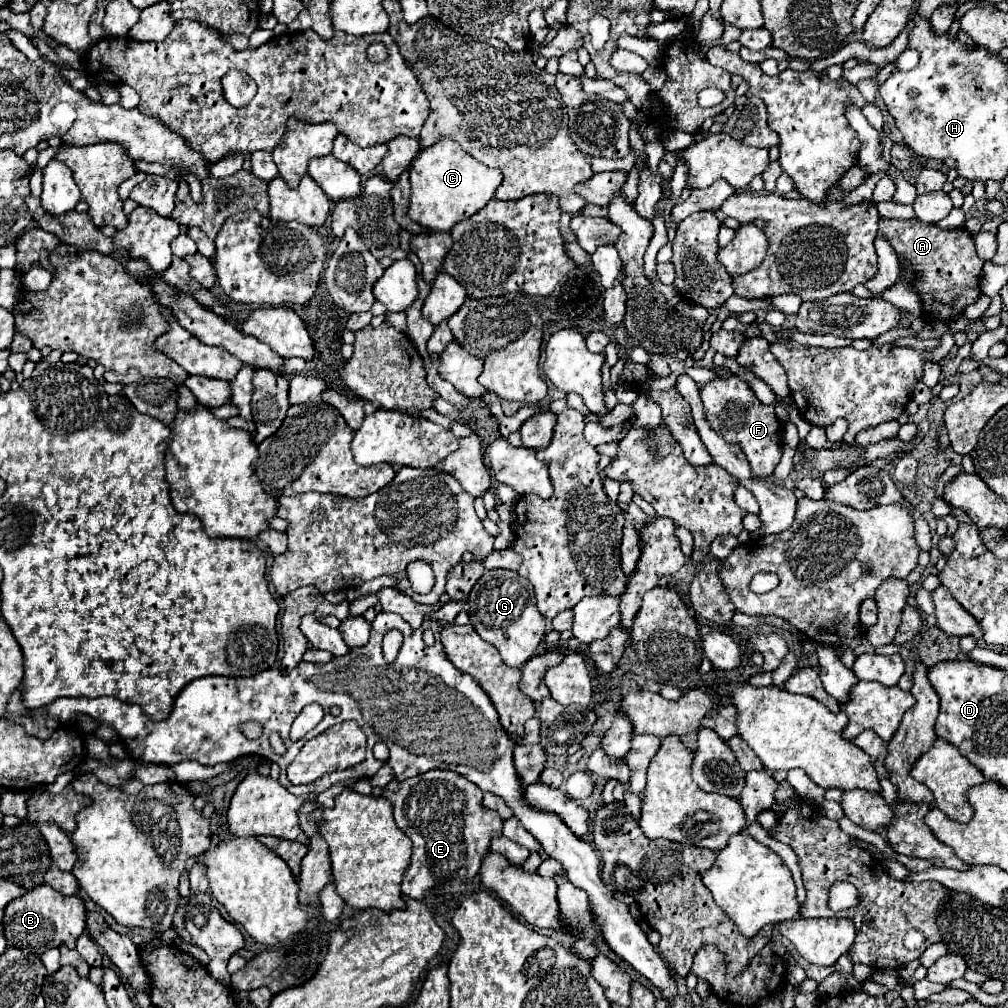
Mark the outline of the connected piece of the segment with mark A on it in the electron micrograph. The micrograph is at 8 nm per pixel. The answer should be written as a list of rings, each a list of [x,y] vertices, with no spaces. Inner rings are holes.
[[[880,218],[878,220],[878,236],[884,236],[892,244],[892,248],[894,248],[894,252],[898,256],[900,274],[904,272],[906,264],[912,266],[910,286],[920,296],[922,312],[924,312],[924,318],[928,322],[952,322],[964,312],[966,306],[974,304],[980,298],[980,280],[982,280],[984,262],[976,256],[974,240],[972,240],[972,234],[968,230],[964,230],[964,228],[942,230],[936,224],[926,224],[926,222],[920,222],[918,218],[910,218],[910,220]]]

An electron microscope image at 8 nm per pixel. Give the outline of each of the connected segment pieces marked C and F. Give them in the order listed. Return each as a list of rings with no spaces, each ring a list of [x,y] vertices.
[[[442,138],[438,144],[420,150],[416,160],[410,164],[412,194],[408,216],[432,232],[448,232],[456,222],[482,210],[488,200],[494,198],[500,182],[502,174],[498,170],[488,168],[476,158],[468,156],[456,140]]]
[[[730,374],[726,378],[716,378],[700,386],[700,400],[704,404],[706,420],[710,422],[712,430],[718,432],[728,444],[740,446],[744,456],[748,458],[752,478],[766,478],[774,472],[776,464],[782,456],[782,424],[774,414],[774,406],[762,404],[754,390],[748,386],[746,380]]]

